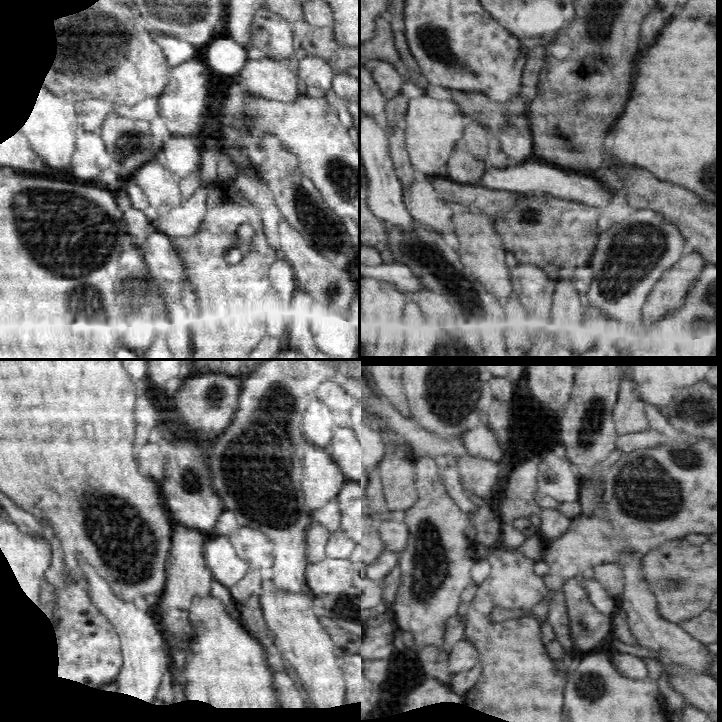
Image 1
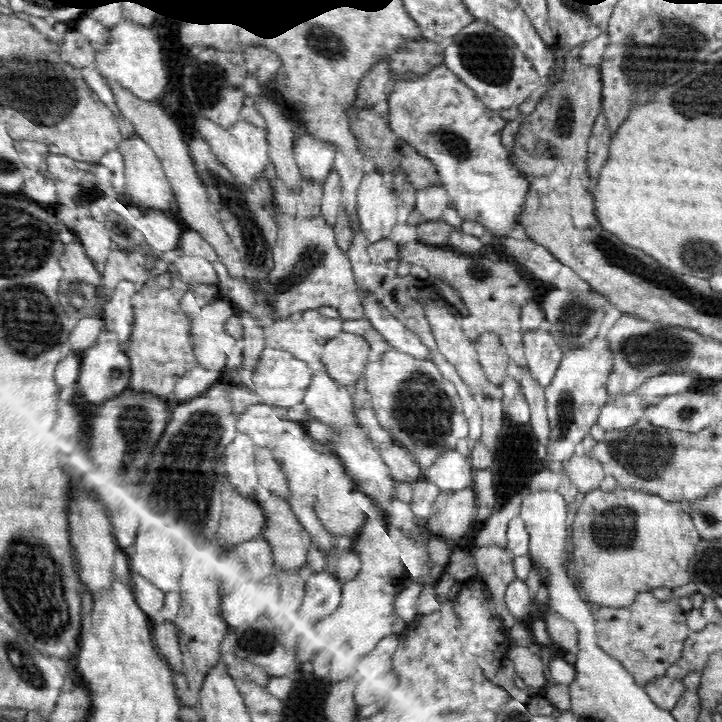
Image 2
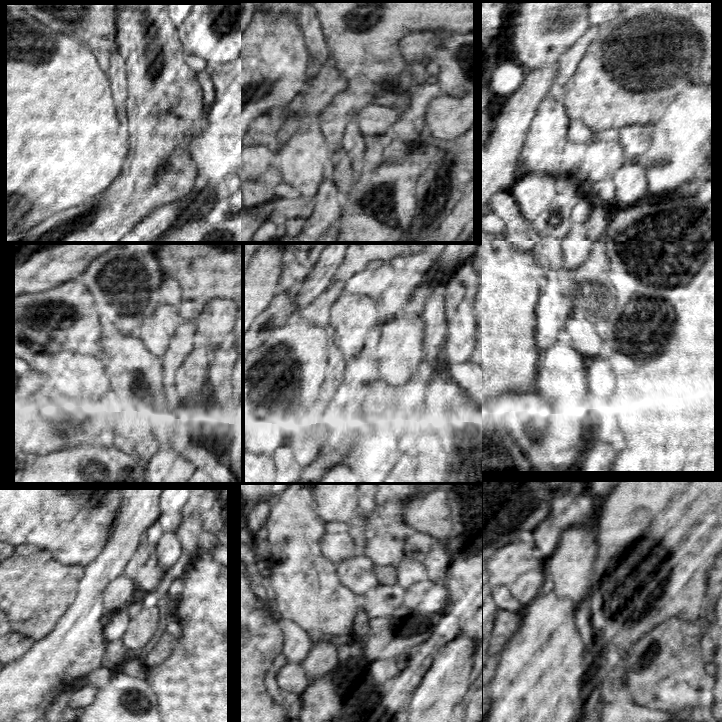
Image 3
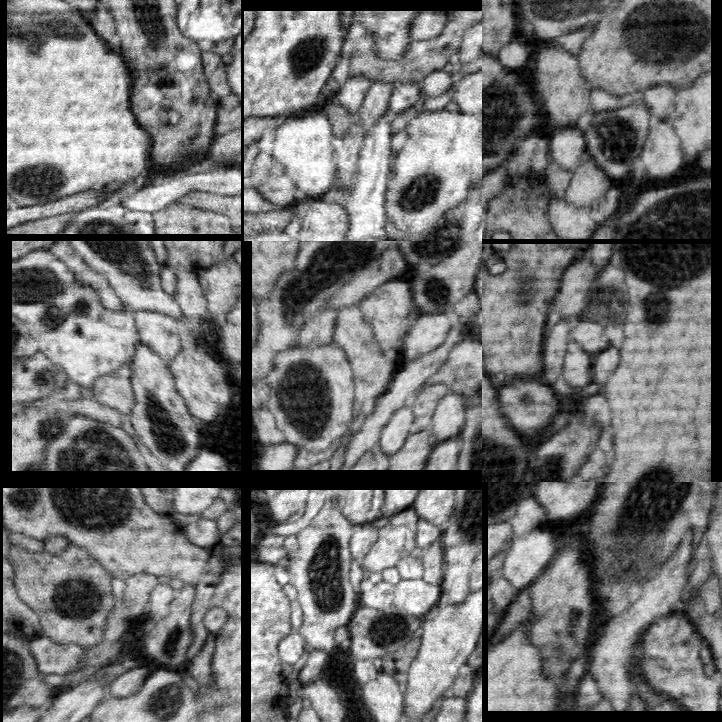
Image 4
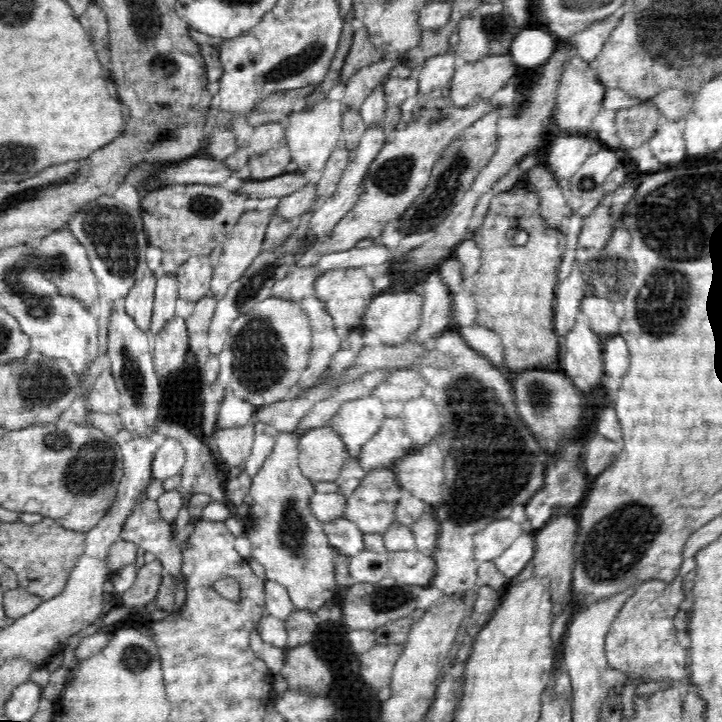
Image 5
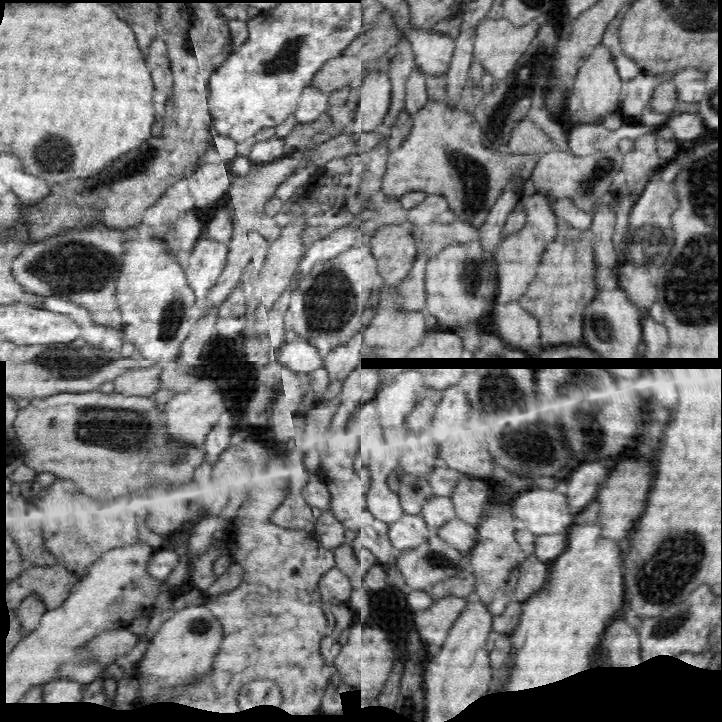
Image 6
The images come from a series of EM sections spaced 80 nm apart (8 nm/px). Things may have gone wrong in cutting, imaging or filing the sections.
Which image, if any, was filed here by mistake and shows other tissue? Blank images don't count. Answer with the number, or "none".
none

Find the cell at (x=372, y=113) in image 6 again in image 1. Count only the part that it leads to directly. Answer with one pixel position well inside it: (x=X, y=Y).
(x=433, y=126)

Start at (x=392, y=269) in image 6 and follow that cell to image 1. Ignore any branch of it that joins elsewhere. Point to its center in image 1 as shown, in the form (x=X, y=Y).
(x=381, y=304)

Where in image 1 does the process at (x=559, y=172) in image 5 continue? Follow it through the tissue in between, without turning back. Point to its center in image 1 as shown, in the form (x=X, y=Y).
(x=181, y=155)

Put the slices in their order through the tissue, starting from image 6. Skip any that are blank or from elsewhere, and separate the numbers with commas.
6, 2, 3, 5, 1, 4

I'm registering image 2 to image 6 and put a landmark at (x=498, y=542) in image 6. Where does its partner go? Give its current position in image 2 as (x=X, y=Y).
(x=200, y=611)

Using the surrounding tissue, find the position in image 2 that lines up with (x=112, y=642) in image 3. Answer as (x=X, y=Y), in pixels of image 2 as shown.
(x=559, y=681)

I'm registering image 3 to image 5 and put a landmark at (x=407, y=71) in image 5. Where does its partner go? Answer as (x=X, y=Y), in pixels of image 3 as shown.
(x=386, y=94)

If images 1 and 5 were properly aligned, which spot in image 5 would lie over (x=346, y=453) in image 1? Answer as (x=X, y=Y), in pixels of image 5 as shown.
(x=390, y=442)

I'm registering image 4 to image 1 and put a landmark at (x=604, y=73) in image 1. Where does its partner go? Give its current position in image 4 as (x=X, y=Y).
(x=149, y=86)

